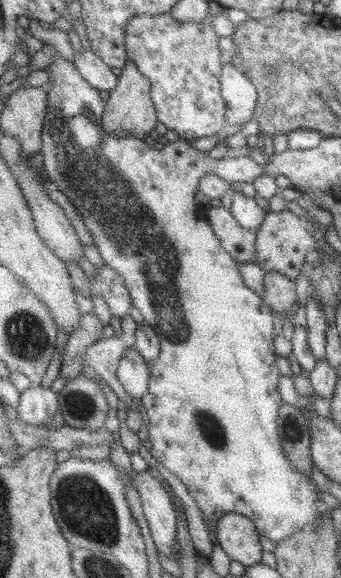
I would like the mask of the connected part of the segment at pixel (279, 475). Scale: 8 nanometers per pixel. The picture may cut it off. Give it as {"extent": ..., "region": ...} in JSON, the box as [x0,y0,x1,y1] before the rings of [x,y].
{"extent":[43,46,324,544],"region":[[[54,46],[54,62],[50,64],[46,72],[52,75],[50,78],[50,88],[46,88],[48,92],[48,116],[44,121],[43,130],[43,171],[48,176],[48,180],[52,180],[58,190],[62,190],[80,210],[80,214],[85,220],[87,229],[94,237],[93,245],[97,248],[103,262],[109,264],[122,278],[125,280],[127,289],[131,292],[133,298],[133,306],[140,311],[144,322],[148,323],[158,333],[161,340],[161,353],[158,360],[150,364],[151,379],[149,391],[147,395],[141,399],[143,408],[147,412],[148,434],[151,442],[150,454],[156,461],[160,462],[163,467],[167,468],[172,474],[187,487],[189,494],[194,502],[201,509],[204,522],[210,530],[217,533],[217,519],[214,517],[216,510],[226,513],[237,513],[250,518],[255,524],[259,534],[268,540],[278,544],[296,535],[296,531],[304,529],[306,525],[314,525],[320,519],[321,509],[324,510],[323,504],[316,499],[316,486],[307,476],[295,469],[291,460],[284,452],[282,444],[282,436],[279,433],[278,416],[283,405],[283,398],[279,391],[280,370],[276,366],[276,350],[274,349],[274,326],[276,326],[276,318],[274,311],[268,306],[268,303],[255,290],[244,282],[243,275],[239,269],[239,262],[228,252],[223,249],[223,242],[215,233],[212,225],[202,218],[198,219],[198,202],[196,202],[196,192],[200,187],[200,181],[206,175],[216,175],[228,183],[254,183],[257,178],[264,175],[264,168],[260,164],[256,164],[256,160],[252,160],[251,156],[240,155],[235,158],[224,159],[211,158],[208,152],[196,150],[186,139],[179,138],[177,141],[165,142],[164,148],[157,149],[155,145],[146,144],[143,139],[139,139],[136,135],[130,133],[105,133],[104,130],[104,113],[106,113],[106,100],[100,96],[100,90],[94,88],[92,83],[82,78],[82,74],[78,72],[75,62],[68,62]]]}

